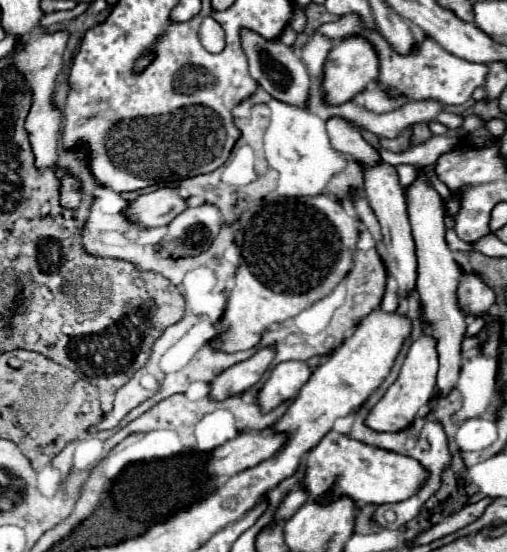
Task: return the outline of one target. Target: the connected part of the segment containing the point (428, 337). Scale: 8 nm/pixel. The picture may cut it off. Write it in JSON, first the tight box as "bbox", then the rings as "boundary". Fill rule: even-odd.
{"bbox":[364,322,438,432],"boundary":[[[424,322],[422,324],[422,336],[412,342],[412,346],[410,346],[410,350],[408,350],[408,354],[404,358],[398,380],[388,388],[384,398],[366,416],[364,424],[368,428],[372,428],[374,432],[398,432],[398,430],[404,430],[404,428],[408,428],[412,424],[418,410],[430,398],[434,398],[434,394],[436,394],[436,372],[438,372],[436,344],[438,344],[438,340],[432,336],[430,324]]]}

